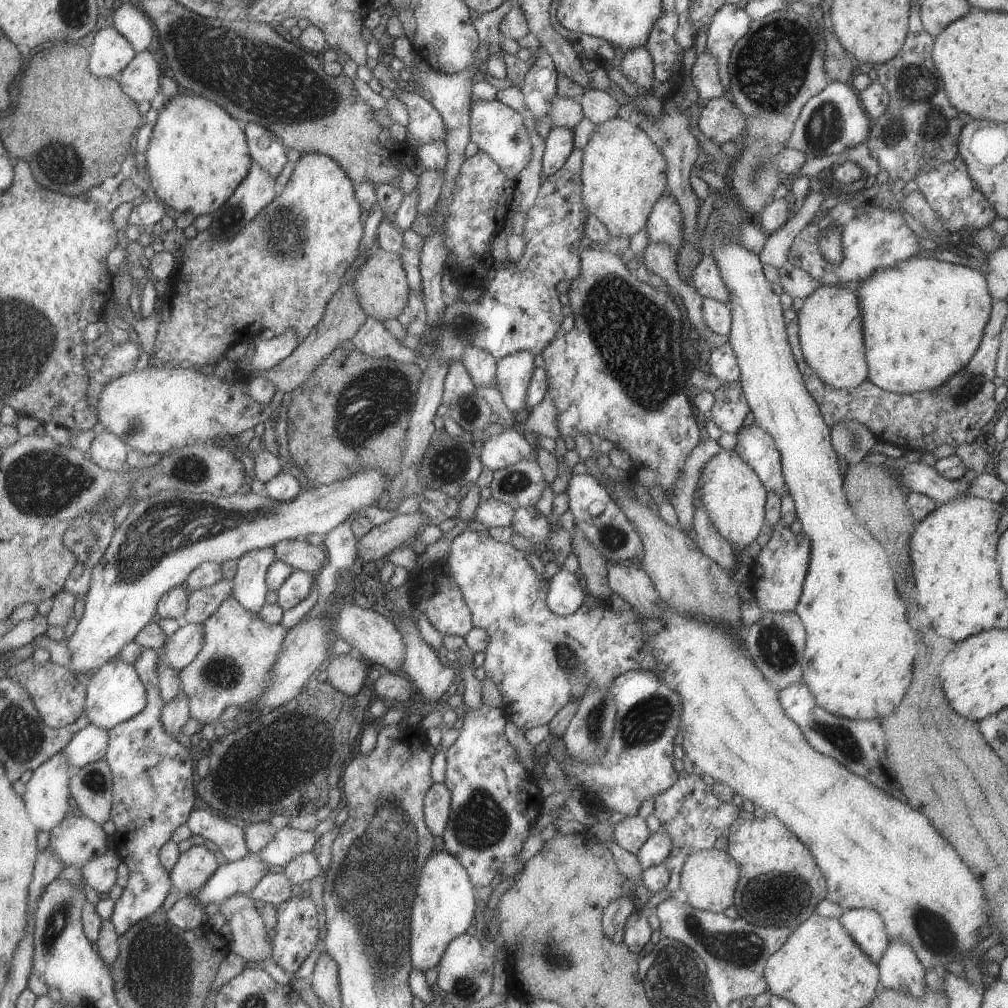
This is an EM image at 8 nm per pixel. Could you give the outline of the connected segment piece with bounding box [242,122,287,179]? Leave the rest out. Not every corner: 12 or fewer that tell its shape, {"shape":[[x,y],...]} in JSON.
{"shape":[[242,126],[253,162],[275,179],[287,161],[270,130]]}

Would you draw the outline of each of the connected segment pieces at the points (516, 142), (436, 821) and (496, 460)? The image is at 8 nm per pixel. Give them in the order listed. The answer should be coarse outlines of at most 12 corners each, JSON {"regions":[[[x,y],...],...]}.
{"regions":[[[470,102],[470,141],[513,180],[531,158],[522,115]],[[443,783],[427,789],[422,809],[429,832],[441,837],[450,811]],[[515,429],[483,442],[479,458],[494,471],[535,457]]]}

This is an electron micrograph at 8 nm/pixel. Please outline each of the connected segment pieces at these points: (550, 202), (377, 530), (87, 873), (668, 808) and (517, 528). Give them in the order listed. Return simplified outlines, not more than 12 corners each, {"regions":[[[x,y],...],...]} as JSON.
{"regions":[[[581,149],[540,184],[524,252],[479,299],[439,315],[448,366],[467,347],[540,354],[561,324],[555,285],[580,271],[589,214]],[[419,510],[371,527],[356,556],[377,560],[411,543],[429,524]],[[114,848],[87,860],[82,879],[101,896],[121,863]],[[699,775],[654,796],[674,848],[713,848],[740,810]],[[534,506],[516,508],[510,526],[545,552],[550,524]]]}

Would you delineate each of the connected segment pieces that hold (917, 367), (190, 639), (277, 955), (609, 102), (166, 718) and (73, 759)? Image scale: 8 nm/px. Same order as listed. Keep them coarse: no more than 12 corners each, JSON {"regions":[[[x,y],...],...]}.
{"regions":[[[911,257],[855,292],[867,379],[933,390],[969,363],[977,269]],[[202,624],[167,636],[156,664],[179,672],[200,649]],[[317,904],[276,906],[273,962],[293,974],[320,940]],[[584,90],[582,113],[594,125],[617,117],[607,91]],[[181,690],[162,706],[164,731],[181,746],[189,737],[181,728],[189,717],[188,698]],[[89,723],[61,751],[73,771],[103,759],[107,731]]]}

